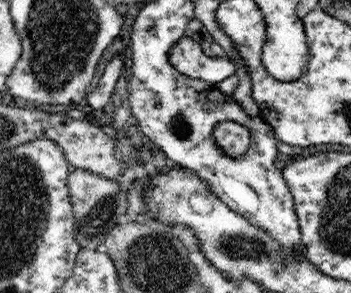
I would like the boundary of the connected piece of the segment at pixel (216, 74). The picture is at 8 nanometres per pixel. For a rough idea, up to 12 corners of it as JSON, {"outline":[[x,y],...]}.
{"outline":[[186,35],[170,48],[178,73],[211,83],[234,76],[230,56],[206,56]]}

